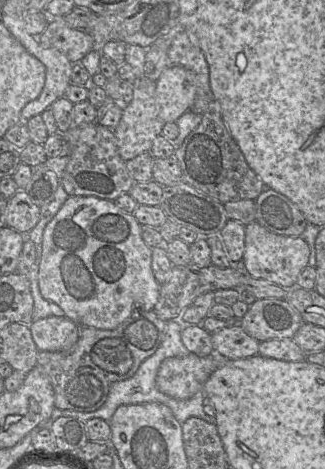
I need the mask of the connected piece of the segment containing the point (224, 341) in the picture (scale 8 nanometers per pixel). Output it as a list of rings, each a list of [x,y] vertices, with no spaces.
[[[231,326],[211,333],[213,353],[225,359],[241,359],[258,354],[259,343],[241,326]]]

